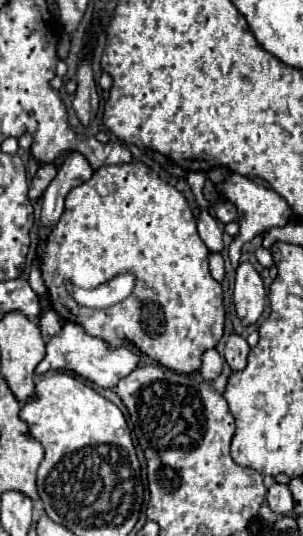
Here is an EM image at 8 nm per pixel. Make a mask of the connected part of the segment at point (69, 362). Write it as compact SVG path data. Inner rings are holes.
M66 322L62 326L60 334L50 338L50 342L46 344L46 354L44 354L42 362L36 366L36 374L44 374L48 370L68 370L102 388L114 388L118 384L118 380L128 376L136 366L138 366L138 356L130 348L122 346L122 348L110 350L106 342L90 336L76 322Z

